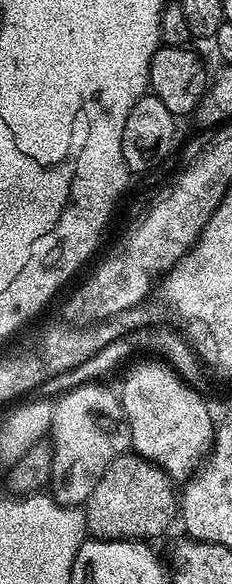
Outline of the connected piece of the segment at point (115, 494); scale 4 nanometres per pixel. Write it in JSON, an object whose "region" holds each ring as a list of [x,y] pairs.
{"region":[[[126,454],[115,458],[103,478],[95,482],[95,490],[85,500],[85,526],[90,537],[99,540],[144,540],[161,536],[179,516],[179,492],[174,481],[158,464],[151,464],[142,456]]]}

